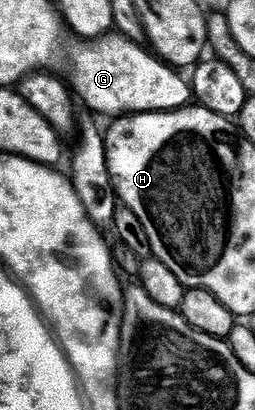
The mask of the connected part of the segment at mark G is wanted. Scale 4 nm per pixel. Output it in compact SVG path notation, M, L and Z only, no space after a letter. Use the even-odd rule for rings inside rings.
M107 35L97 43L83 44L86 46L70 57L69 80L83 106L95 114L107 113L110 119L117 119L135 113L171 113L173 109L184 109L191 104L191 82L182 78L175 66L167 65L145 48L142 50L130 41L114 36Z

